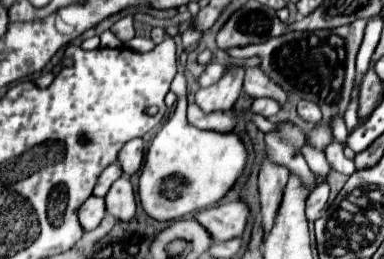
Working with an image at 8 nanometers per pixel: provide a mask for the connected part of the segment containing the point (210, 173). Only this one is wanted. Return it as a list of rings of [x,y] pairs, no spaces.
[[[178,71],[170,86],[177,95],[176,111],[150,143],[140,171],[140,203],[158,221],[182,219],[216,205],[236,185],[248,163],[248,149],[240,135],[204,131],[188,123],[187,81],[181,75],[184,73]]]

